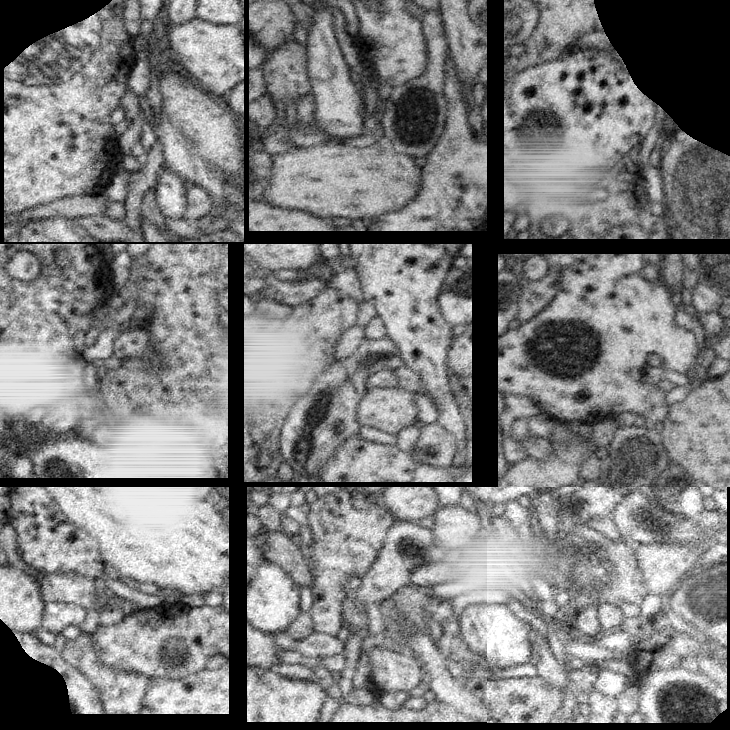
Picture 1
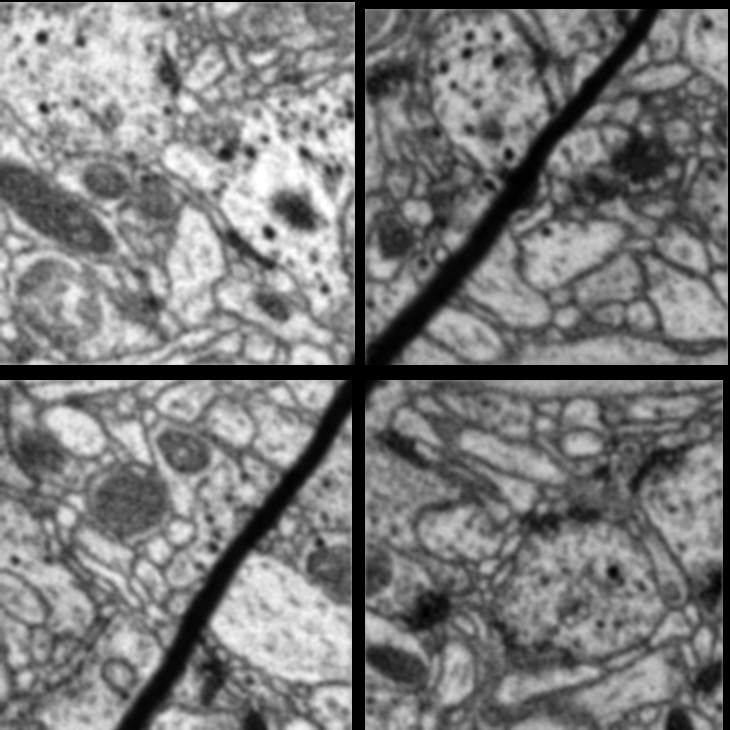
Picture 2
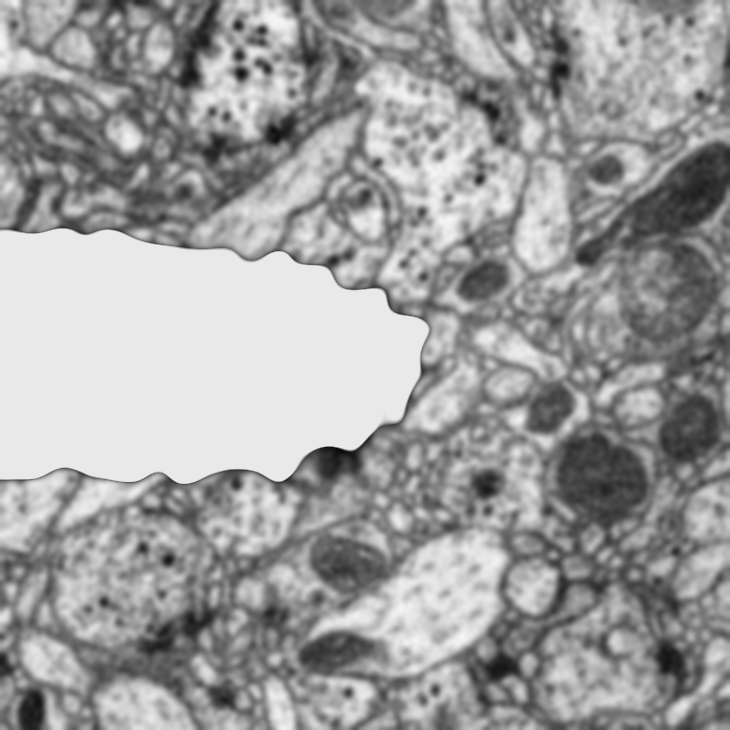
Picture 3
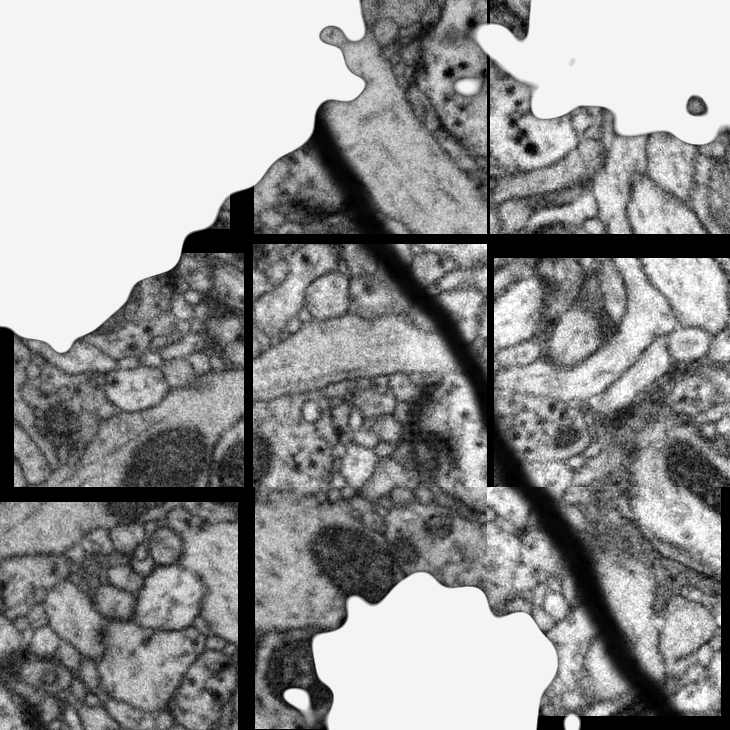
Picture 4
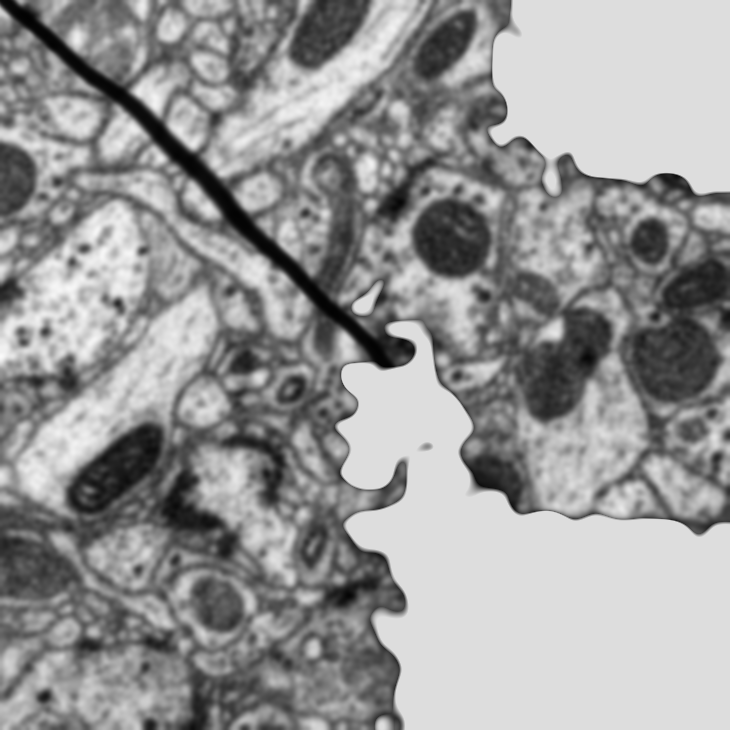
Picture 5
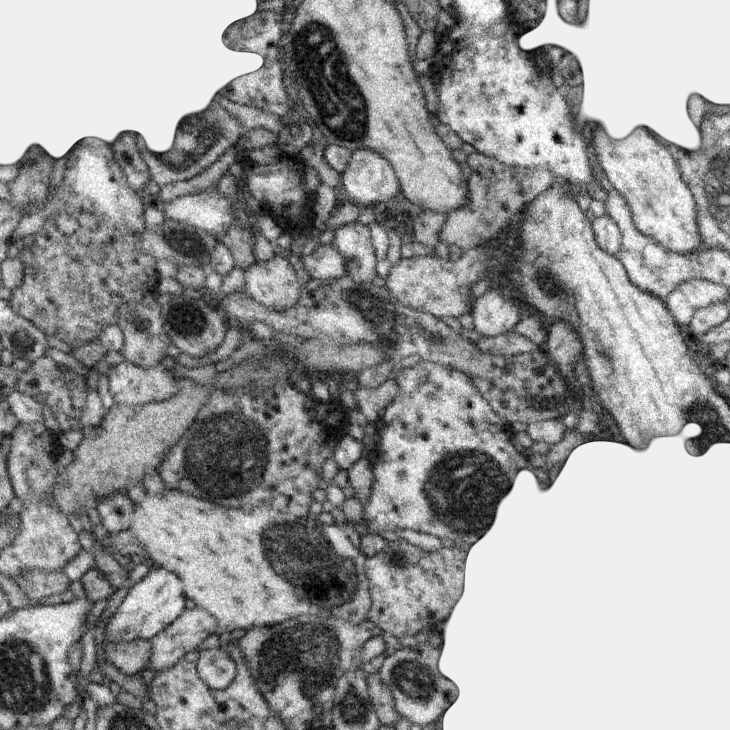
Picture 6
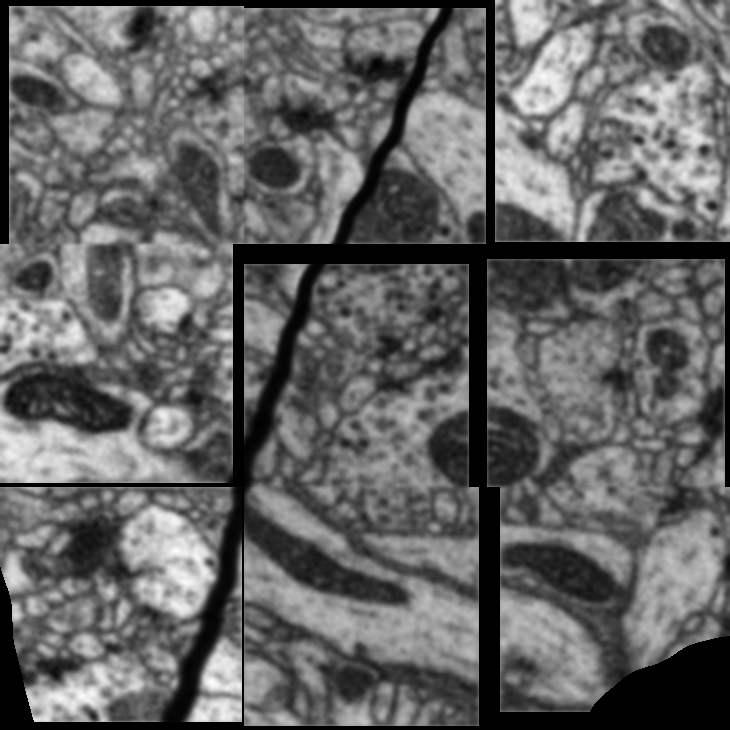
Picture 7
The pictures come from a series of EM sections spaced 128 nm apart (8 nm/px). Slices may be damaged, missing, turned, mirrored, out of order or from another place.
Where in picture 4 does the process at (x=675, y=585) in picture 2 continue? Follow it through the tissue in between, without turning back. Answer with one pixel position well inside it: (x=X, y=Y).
(x=689, y=625)

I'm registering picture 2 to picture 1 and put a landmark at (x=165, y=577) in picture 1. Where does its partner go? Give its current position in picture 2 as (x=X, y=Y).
(x=241, y=643)

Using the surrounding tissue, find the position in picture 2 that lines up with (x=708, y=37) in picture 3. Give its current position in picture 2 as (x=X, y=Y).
(x=14, y=41)

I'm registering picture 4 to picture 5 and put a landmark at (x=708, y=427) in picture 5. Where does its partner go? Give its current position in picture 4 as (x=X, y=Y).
(x=215, y=698)

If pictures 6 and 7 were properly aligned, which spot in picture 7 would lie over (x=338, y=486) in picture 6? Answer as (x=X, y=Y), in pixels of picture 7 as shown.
(x=438, y=322)

